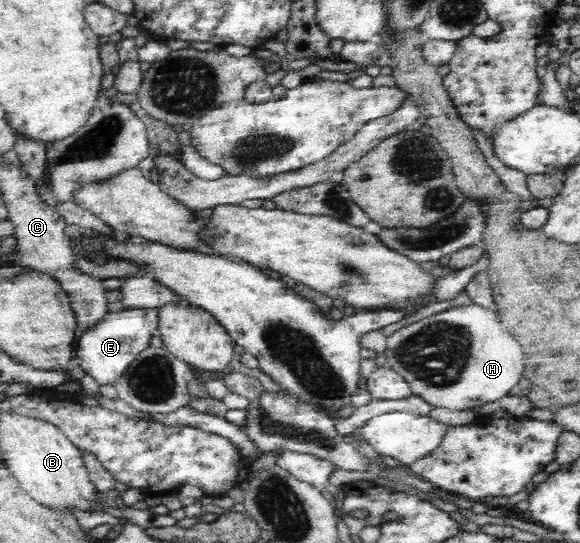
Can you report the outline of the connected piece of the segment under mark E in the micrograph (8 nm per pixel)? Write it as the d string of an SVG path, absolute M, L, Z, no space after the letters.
M122 310L106 314L100 322L77 333L73 342L74 362L84 373L101 384L114 384L114 380L134 360L134 357L150 346L151 338L157 334L158 310Z

